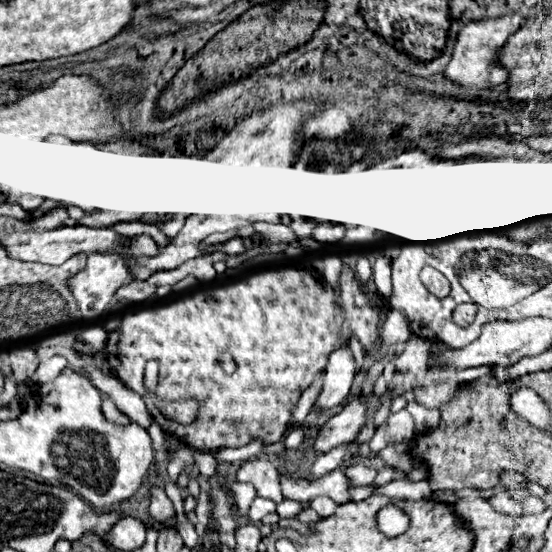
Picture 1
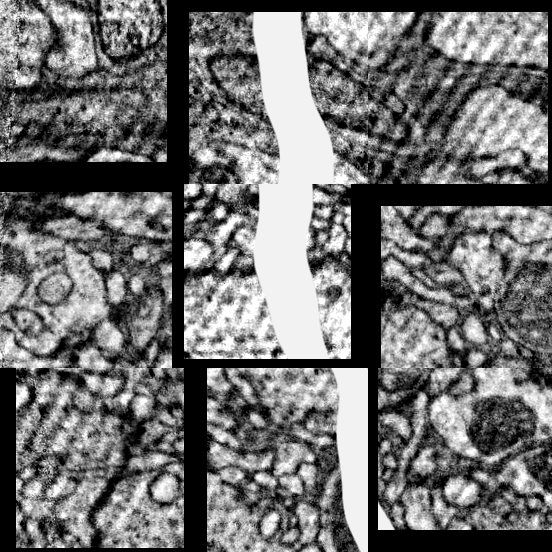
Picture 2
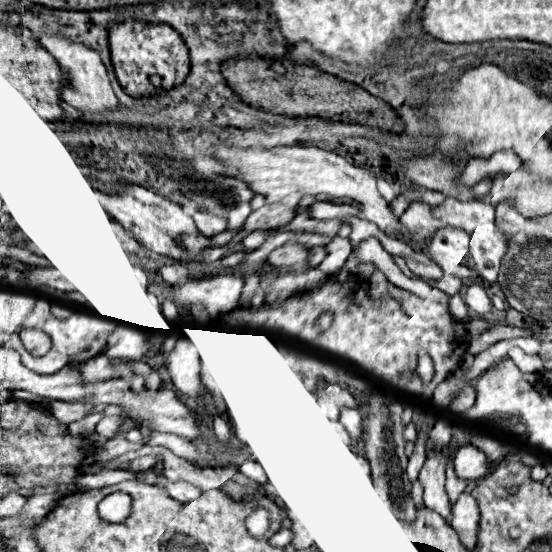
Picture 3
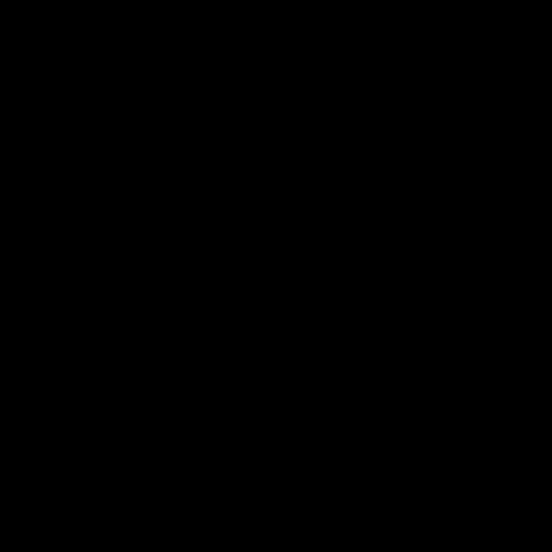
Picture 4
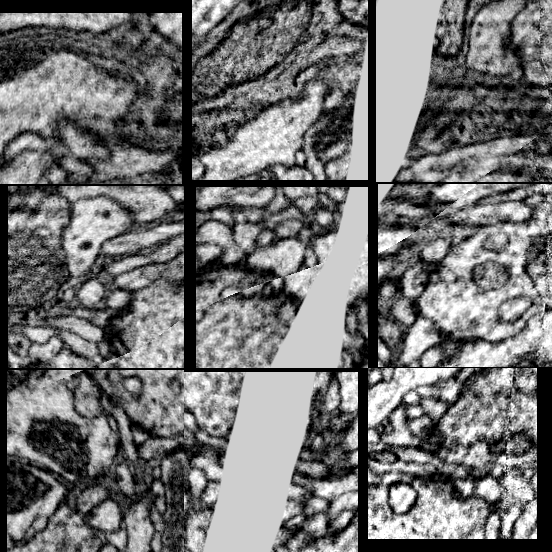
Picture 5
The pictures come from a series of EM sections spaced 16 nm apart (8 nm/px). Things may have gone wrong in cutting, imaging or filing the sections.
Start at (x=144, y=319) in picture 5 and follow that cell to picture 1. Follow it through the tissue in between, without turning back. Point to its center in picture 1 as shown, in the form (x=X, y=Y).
(x=277, y=331)

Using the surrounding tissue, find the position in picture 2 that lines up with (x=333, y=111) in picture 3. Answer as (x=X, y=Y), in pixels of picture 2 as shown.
(x=345, y=111)

